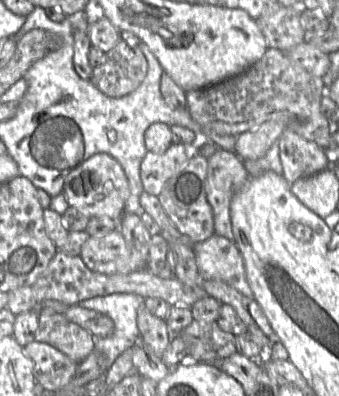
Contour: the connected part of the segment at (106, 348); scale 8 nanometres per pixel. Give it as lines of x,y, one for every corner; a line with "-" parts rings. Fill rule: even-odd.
114,293
78,303
83,308
108,315
114,321
115,330
110,337
95,337
94,351
104,372
107,372
120,354
132,348
138,340
137,316
143,299
145,298
133,293

